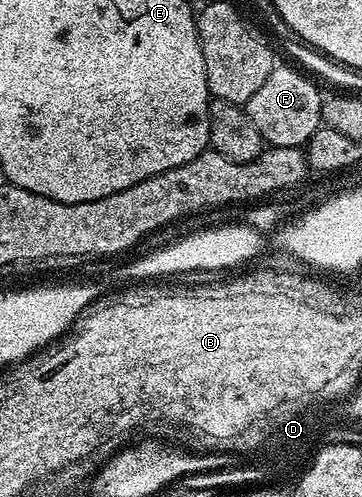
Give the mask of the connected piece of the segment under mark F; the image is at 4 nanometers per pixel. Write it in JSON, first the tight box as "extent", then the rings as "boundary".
{"extent":[246,65,323,147],"boundary":[[[277,65],[270,76],[266,76],[262,88],[258,88],[258,92],[254,92],[246,104],[249,119],[268,146],[303,147],[322,126],[320,112],[323,101],[320,90],[307,73],[296,70]]]}

